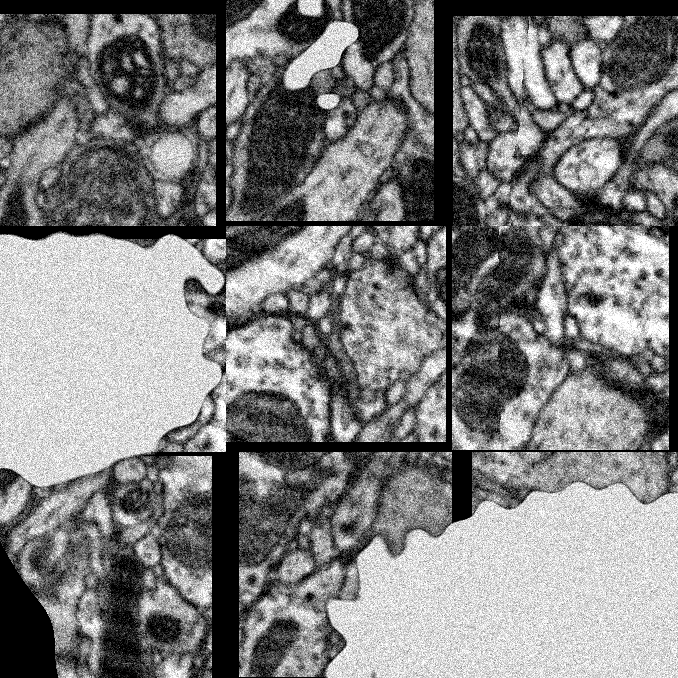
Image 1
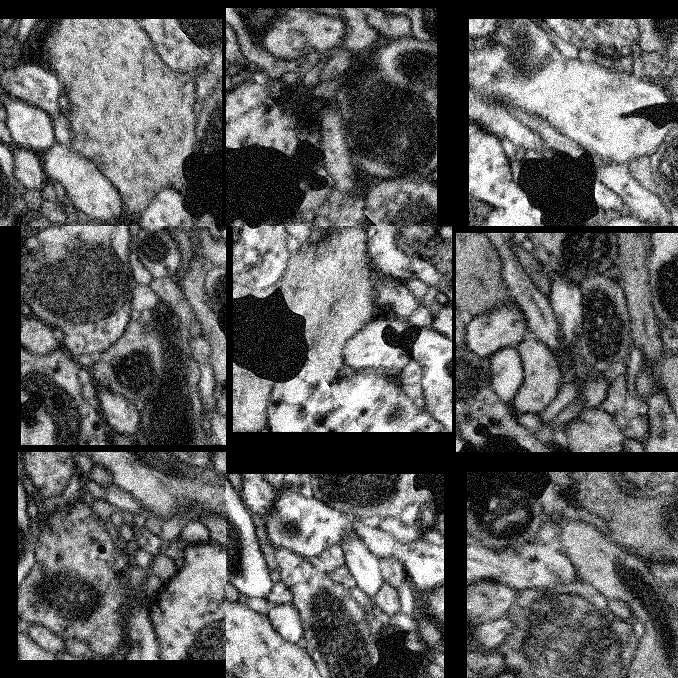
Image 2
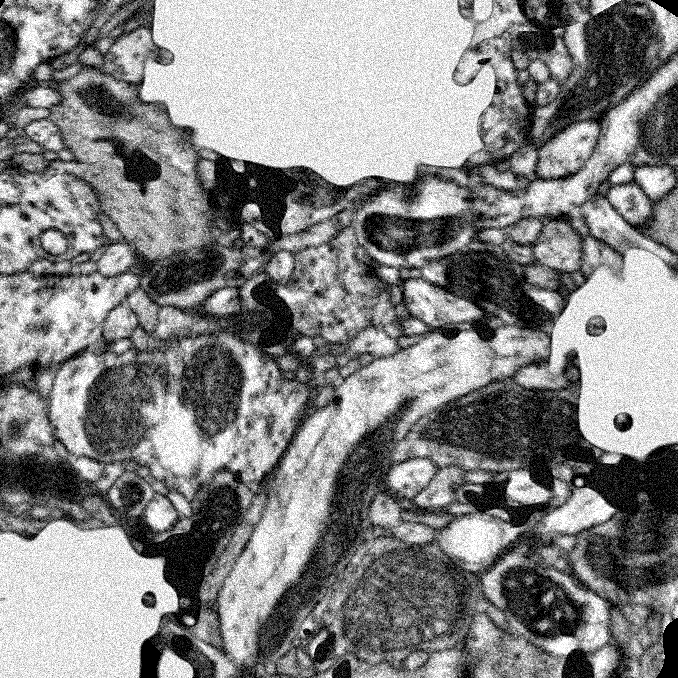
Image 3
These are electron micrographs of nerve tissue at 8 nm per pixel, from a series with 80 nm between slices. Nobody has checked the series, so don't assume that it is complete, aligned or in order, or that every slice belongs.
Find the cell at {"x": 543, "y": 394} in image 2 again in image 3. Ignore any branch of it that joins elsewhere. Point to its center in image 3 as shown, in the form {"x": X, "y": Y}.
{"x": 629, "y": 200}

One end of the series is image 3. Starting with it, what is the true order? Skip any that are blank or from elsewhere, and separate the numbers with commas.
3, 1, 2

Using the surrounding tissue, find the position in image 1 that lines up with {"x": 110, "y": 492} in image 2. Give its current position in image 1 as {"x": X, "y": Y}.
{"x": 344, "y": 252}

